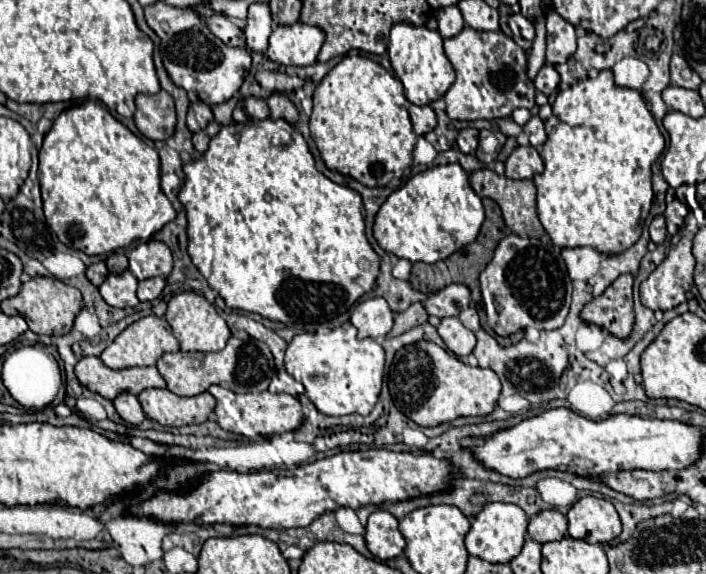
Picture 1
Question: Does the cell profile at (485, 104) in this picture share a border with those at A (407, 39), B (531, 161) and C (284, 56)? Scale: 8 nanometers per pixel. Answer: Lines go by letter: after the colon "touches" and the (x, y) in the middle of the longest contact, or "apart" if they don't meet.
A: touches (452, 67)
B: apart
C: apart

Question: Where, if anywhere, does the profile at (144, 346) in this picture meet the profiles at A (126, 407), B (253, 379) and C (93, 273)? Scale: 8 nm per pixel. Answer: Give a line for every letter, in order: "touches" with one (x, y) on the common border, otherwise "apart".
A: apart
B: touches (166, 353)
C: apart

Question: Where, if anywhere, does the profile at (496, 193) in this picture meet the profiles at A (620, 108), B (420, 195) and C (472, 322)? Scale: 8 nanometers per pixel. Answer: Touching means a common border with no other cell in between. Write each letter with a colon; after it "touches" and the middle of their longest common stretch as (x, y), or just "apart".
A: touches (536, 207)
B: touches (473, 189)
C: apart

